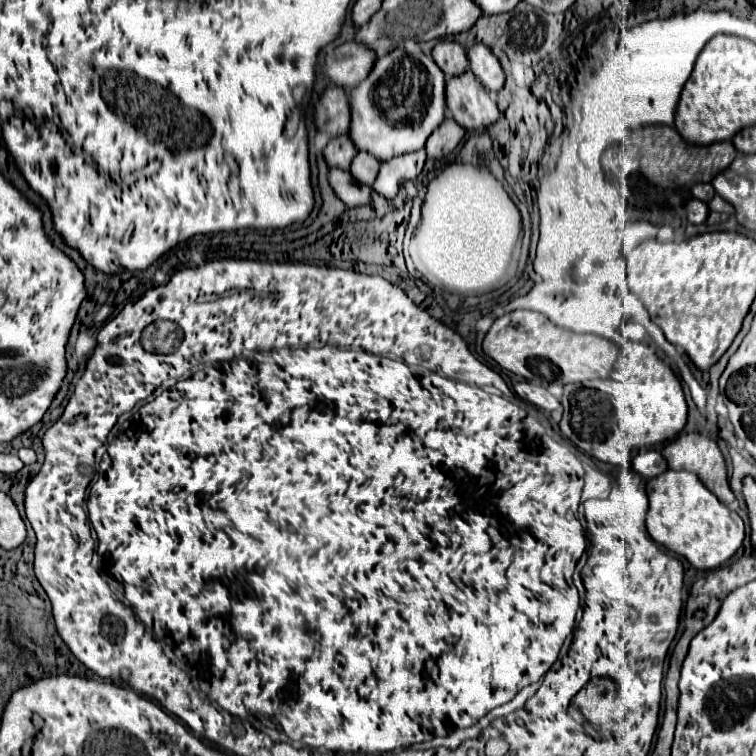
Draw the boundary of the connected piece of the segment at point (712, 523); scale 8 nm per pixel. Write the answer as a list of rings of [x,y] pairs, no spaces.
[[[666,471],[646,483],[646,495],[650,501],[646,515],[646,529],[650,537],[672,553],[686,557],[696,569],[720,567],[742,547],[744,521],[736,511],[730,511],[724,503],[720,503],[694,473]]]

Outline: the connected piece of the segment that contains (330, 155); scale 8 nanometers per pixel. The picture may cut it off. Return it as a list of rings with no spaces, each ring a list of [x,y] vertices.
[[[340,135],[340,137],[330,139],[328,145],[322,151],[328,167],[338,167],[338,169],[344,169],[344,171],[348,171],[350,161],[356,153],[358,151],[356,151],[356,147],[354,147],[354,143],[350,141],[348,135]]]

